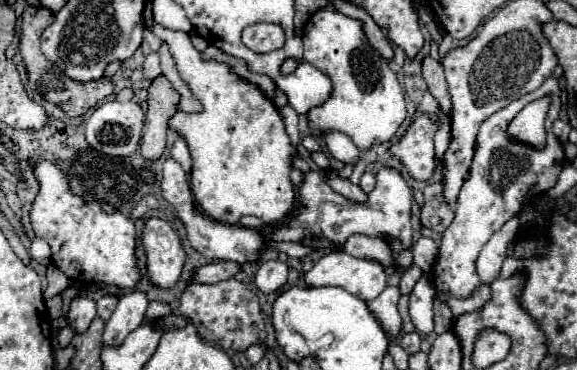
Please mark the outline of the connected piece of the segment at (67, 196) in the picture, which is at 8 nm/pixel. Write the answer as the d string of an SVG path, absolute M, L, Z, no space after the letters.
M39 162L35 176L41 190L31 208L31 224L37 238L43 238L53 250L53 264L75 282L115 284L117 288L133 288L139 280L135 260L135 224L131 218L113 212L107 214L99 204L87 204L71 194L65 174L51 162Z

